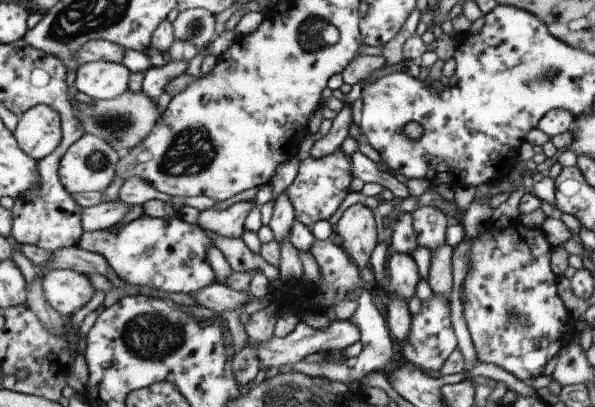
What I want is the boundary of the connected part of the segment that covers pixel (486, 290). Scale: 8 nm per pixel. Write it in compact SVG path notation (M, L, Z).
M519 218L499 232L486 228L472 244L472 266L464 281L462 300L464 316L478 360L495 364L524 382L542 375L548 362L564 346L570 344L578 326L578 322L573 319L558 295L559 278L556 278L550 267L553 250L540 227L527 228Z

